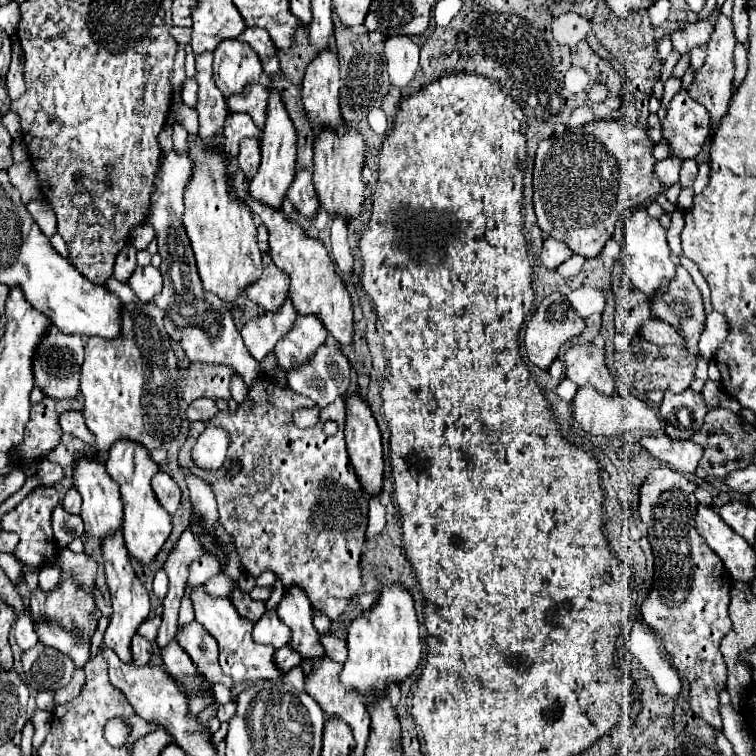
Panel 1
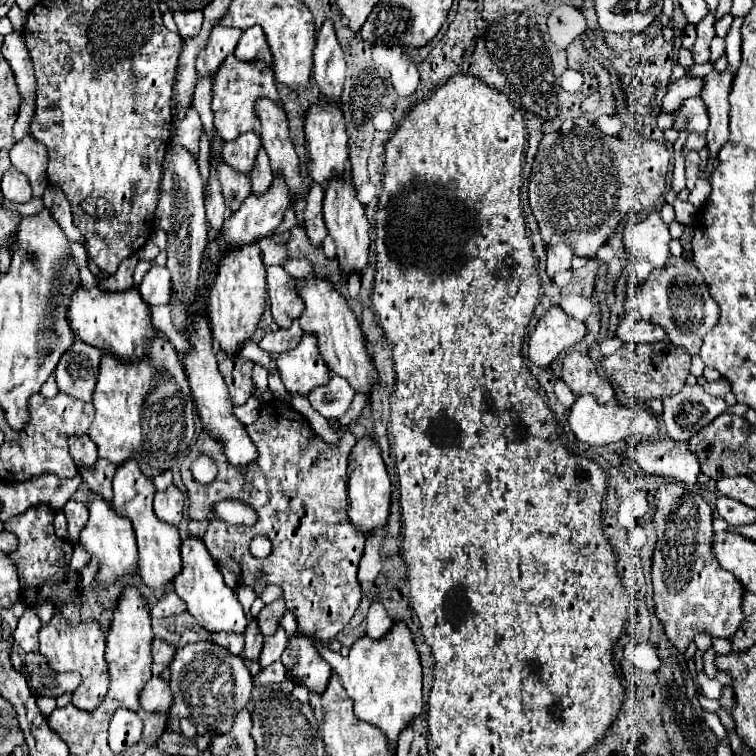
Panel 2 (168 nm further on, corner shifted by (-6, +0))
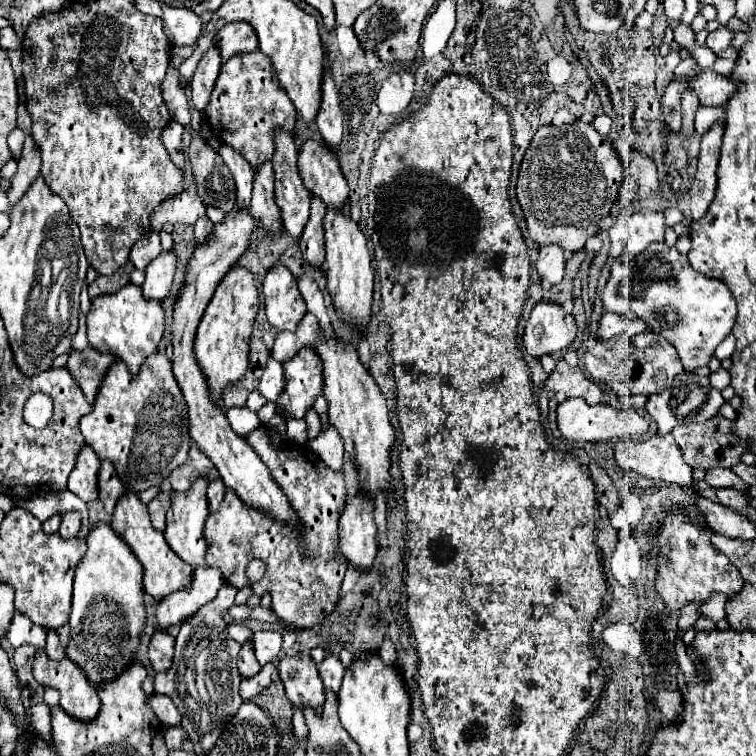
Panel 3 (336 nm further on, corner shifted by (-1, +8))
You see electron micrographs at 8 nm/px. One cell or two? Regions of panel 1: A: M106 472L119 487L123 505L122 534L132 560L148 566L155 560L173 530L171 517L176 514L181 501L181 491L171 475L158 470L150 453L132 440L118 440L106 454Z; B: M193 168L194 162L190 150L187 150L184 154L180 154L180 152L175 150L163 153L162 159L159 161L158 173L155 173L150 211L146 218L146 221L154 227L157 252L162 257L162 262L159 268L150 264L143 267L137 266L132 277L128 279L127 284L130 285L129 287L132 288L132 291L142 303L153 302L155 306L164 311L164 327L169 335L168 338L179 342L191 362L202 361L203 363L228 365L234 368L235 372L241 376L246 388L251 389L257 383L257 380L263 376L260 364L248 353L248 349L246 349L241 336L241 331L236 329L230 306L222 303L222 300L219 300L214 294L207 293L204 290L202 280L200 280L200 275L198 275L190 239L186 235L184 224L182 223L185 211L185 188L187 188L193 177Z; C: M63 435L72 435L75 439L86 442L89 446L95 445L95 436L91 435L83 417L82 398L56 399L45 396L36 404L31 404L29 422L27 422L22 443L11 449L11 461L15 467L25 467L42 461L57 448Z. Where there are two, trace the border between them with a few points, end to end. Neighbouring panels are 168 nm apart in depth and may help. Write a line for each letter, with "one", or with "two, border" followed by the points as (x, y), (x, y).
A: two, border (158, 470), (151, 477), (150, 487), (155, 500), (170, 517)
B: two, border (159, 268), (162, 277), (162, 289), (153, 298), (153, 301)
C: two, border (82, 413), (75, 410), (65, 411), (58, 418), (58, 425), (63, 434)

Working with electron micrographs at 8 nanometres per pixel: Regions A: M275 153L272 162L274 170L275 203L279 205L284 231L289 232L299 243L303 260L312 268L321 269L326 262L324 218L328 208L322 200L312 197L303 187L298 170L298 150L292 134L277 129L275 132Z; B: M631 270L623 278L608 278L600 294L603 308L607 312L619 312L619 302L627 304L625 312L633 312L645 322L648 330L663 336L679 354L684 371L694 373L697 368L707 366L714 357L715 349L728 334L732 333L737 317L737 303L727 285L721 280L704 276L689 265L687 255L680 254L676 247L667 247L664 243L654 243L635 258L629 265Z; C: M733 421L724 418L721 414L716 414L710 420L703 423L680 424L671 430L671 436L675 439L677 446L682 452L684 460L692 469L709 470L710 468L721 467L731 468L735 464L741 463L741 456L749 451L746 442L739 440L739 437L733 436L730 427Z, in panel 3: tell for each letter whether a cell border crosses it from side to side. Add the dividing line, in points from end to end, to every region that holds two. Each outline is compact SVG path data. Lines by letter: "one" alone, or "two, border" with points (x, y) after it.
A: two, border (311, 196), (308, 219), (298, 240)
B: one
C: one

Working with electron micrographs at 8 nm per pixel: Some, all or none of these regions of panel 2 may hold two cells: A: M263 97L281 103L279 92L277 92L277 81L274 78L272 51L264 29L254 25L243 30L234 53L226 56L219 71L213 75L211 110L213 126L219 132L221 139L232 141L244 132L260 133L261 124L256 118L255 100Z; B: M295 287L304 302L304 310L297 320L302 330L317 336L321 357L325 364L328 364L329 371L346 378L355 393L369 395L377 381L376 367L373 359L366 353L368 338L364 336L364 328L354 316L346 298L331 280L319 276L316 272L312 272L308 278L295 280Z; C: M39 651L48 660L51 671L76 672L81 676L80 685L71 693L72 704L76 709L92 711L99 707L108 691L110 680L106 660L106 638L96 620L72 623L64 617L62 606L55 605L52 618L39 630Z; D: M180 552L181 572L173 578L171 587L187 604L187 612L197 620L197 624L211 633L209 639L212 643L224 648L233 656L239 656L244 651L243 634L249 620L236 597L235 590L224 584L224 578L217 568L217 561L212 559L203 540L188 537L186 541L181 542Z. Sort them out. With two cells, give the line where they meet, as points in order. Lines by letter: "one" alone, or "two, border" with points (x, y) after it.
A: two, border (232, 53), (243, 60), (261, 59), (272, 65)
B: one
C: one
D: two, border (211, 633), (227, 632), (242, 635)

